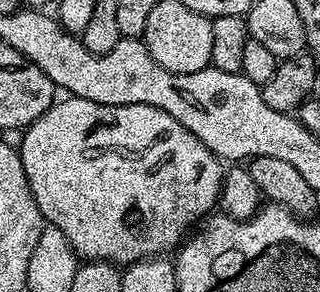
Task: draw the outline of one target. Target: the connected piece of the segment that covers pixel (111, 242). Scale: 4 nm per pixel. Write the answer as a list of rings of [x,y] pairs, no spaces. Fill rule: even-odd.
[[[66,96],[63,99],[63,102],[62,99],[55,101],[54,105],[46,109],[32,125],[25,127],[26,135],[20,147],[24,176],[28,176],[32,196],[40,208],[43,219],[49,225],[60,228],[60,232],[68,236],[68,244],[72,244],[74,253],[79,259],[87,262],[113,262],[125,268],[131,262],[139,262],[145,258],[162,256],[170,252],[166,250],[173,251],[187,237],[191,227],[201,223],[211,213],[210,209],[212,211],[215,209],[218,193],[222,190],[223,163],[215,158],[213,152],[203,142],[196,140],[196,136],[192,136],[192,132],[188,132],[188,128],[184,128],[180,120],[172,120],[172,116],[168,116],[168,112],[160,112],[160,108],[152,108],[148,104],[105,106],[73,96]]]

